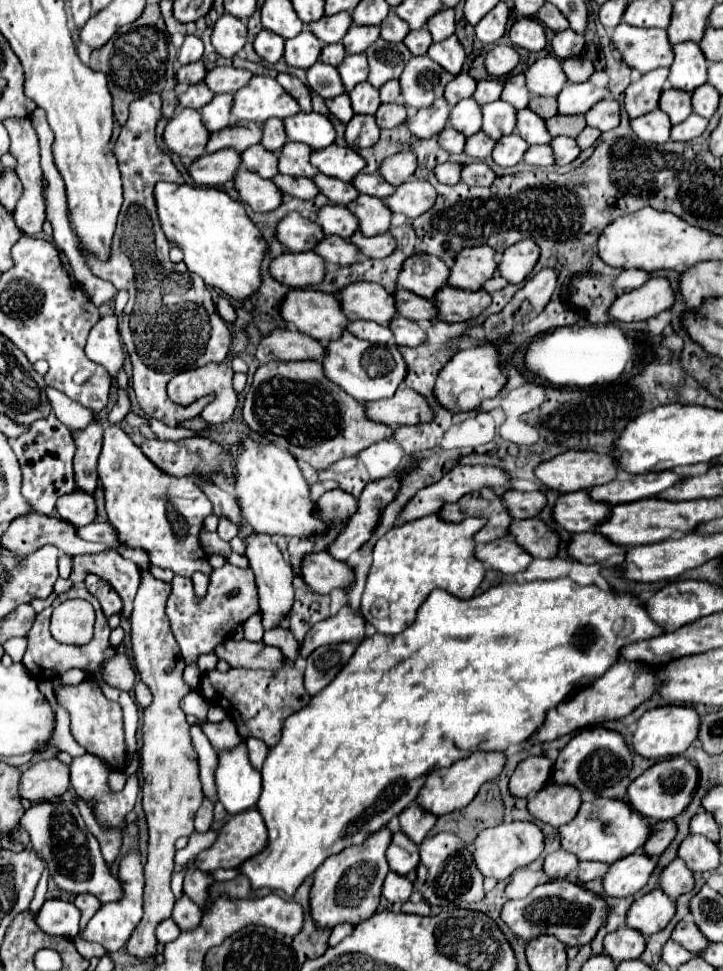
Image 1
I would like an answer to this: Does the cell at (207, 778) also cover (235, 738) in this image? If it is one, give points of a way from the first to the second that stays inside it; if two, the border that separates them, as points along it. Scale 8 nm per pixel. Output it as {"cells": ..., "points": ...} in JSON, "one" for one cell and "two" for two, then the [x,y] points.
{"cells":"two","points":[[192,727],[201,729],[206,739],[209,739],[213,750],[218,753]]}

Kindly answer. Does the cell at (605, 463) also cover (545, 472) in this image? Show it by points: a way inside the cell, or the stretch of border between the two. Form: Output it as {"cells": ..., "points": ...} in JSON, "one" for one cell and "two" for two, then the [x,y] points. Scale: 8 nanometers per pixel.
{"cells":"one","points":[[575,466]]}

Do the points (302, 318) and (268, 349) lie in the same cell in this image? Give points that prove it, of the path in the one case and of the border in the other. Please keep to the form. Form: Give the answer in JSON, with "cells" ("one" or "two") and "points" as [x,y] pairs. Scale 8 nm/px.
{"cells":"two","points":[[289,326],[300,330],[303,334],[311,336],[311,338],[320,340],[326,345]]}

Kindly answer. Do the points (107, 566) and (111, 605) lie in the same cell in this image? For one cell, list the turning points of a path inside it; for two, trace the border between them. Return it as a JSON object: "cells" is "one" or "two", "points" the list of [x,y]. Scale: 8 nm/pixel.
{"cells":"two","points":[[84,583],[88,575],[100,576],[106,583],[109,583],[123,601],[120,615]]}

